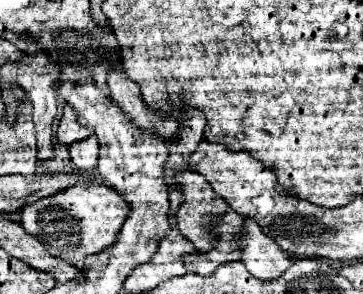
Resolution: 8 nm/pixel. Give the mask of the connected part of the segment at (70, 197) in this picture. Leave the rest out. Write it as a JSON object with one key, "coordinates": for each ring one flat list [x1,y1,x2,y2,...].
{"coordinates":[[84,183,84,185,72,185,62,193,56,193,52,197,40,199,32,205,26,205,20,211,22,227,36,237,48,253,54,257,60,257,74,265,76,269,84,269,84,259,88,255,100,253,102,249,108,249,116,243,116,237,130,213,130,205,106,185,100,183]]}

